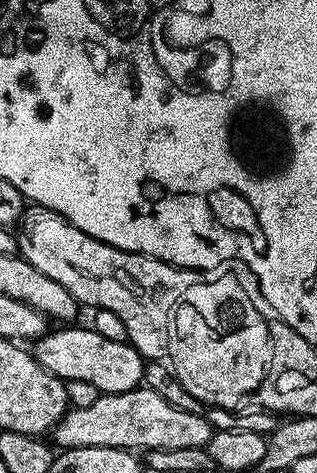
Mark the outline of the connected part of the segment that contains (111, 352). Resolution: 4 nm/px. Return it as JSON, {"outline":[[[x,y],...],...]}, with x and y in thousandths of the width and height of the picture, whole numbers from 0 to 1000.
{"outline":[[[297,691],[174,693],[139,704],[107,723],[104,744],[129,776],[142,776],[167,793],[196,797],[202,808],[268,801],[268,810],[293,810],[309,818],[315,833],[413,829],[454,812],[457,757],[451,748],[429,742],[423,729],[401,721],[331,717],[331,708],[309,704]]]}

